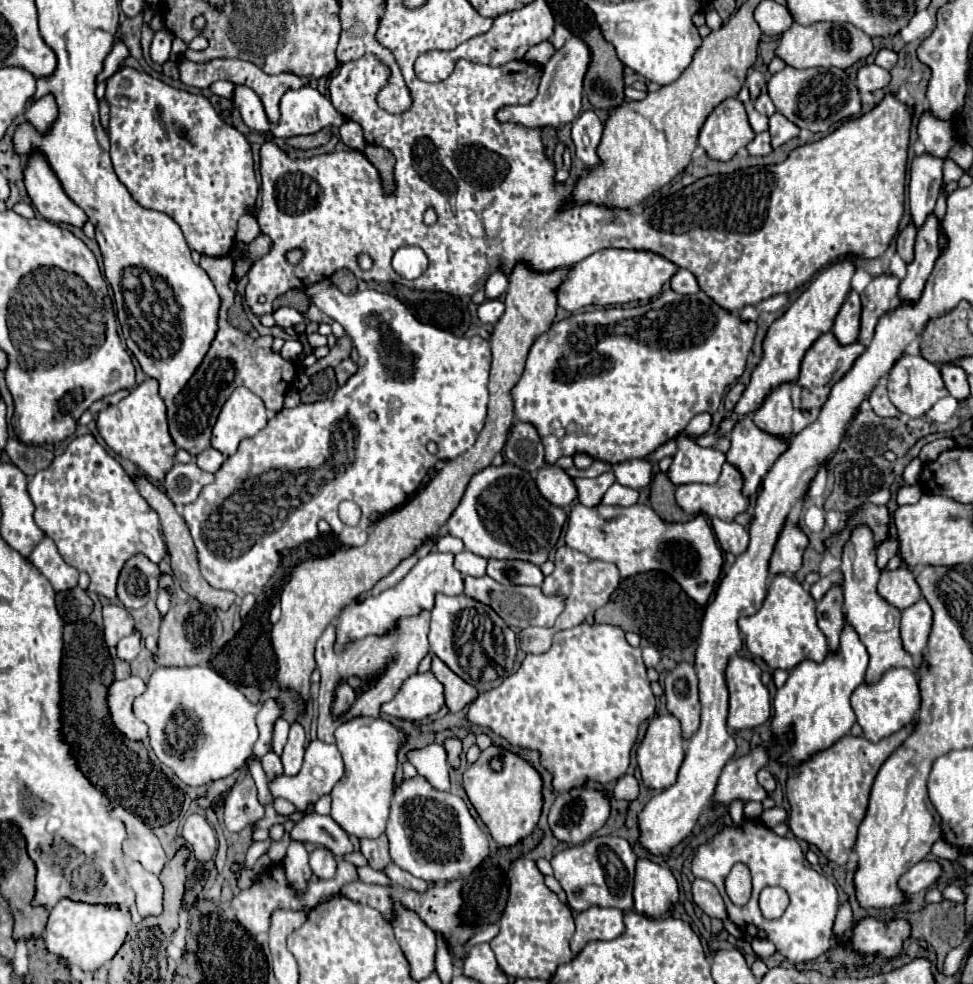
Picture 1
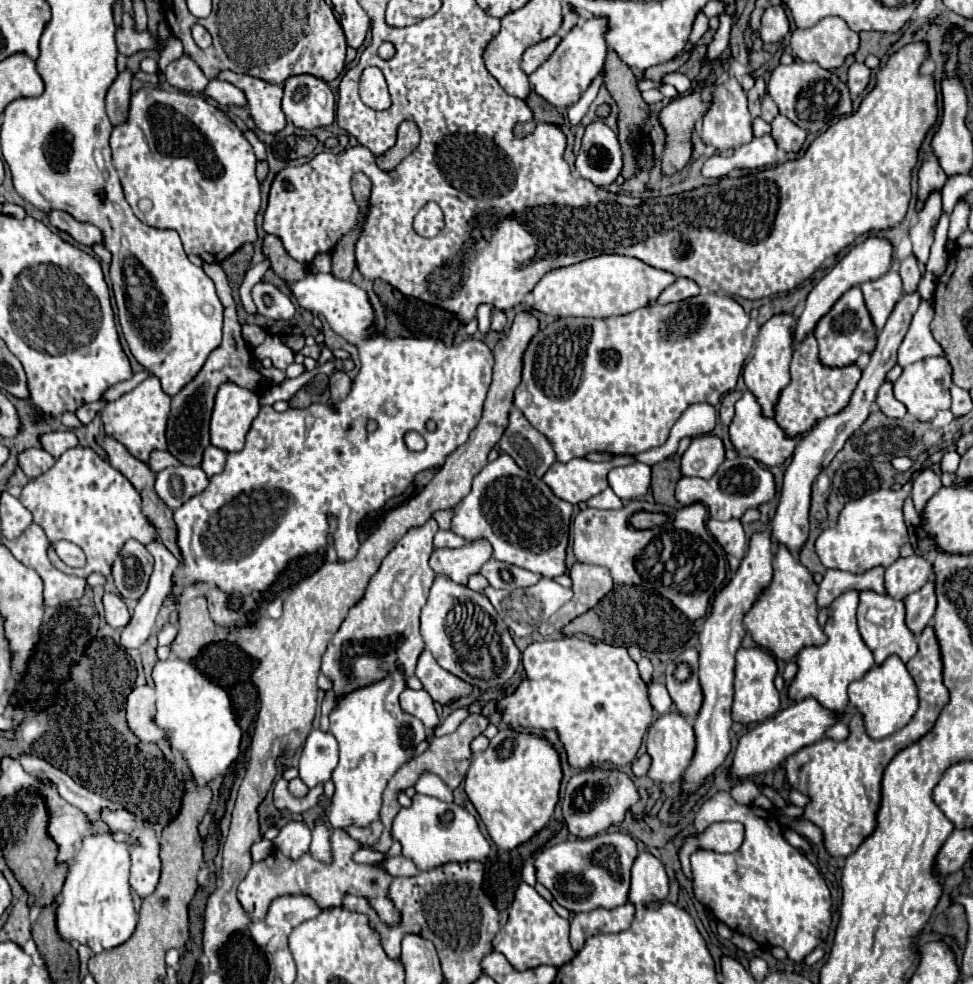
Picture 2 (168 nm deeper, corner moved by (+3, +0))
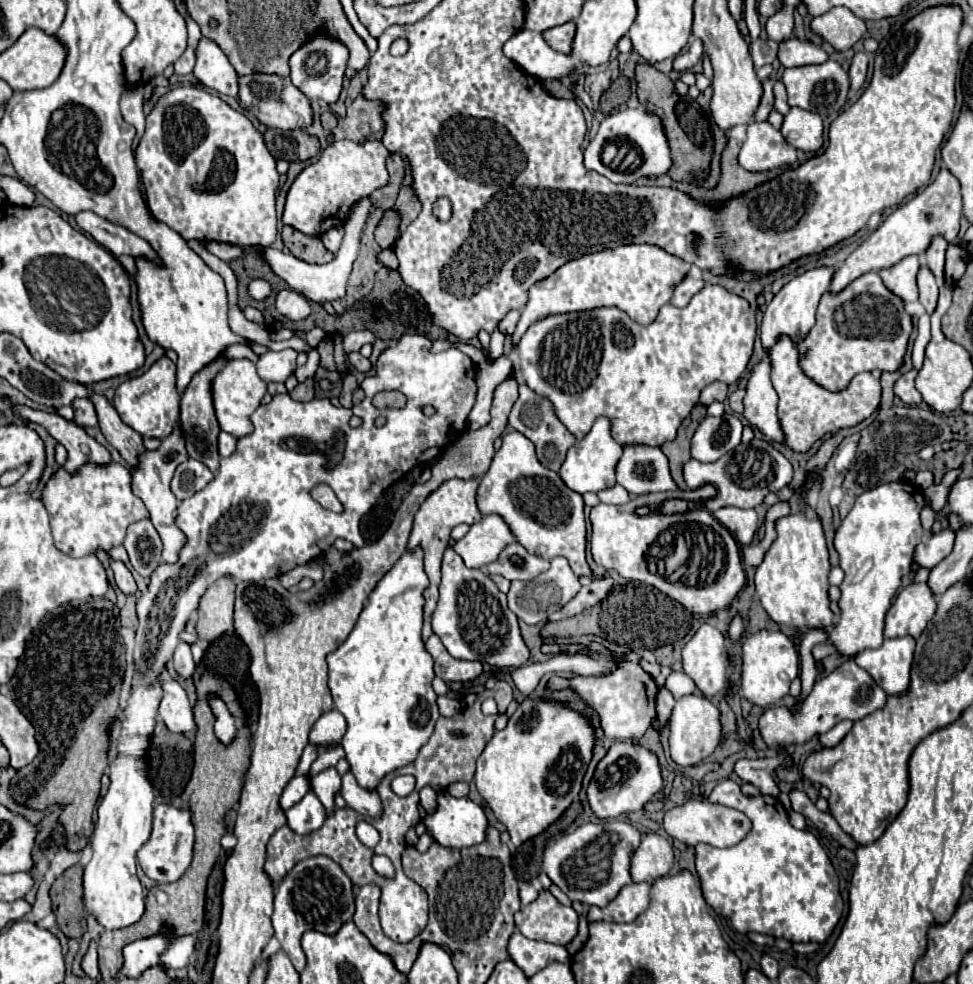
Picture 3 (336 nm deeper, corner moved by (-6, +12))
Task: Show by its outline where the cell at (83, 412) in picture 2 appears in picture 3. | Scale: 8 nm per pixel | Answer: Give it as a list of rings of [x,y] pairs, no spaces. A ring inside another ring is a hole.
[[[82,398],[82,400],[74,400],[72,404],[76,416],[74,416],[74,422],[80,424],[80,426],[96,426],[98,424],[98,418],[96,418],[96,408],[94,404],[90,402],[90,398]]]

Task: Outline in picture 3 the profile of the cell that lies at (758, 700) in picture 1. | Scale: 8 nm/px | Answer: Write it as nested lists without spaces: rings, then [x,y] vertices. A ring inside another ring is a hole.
[[[760,630],[744,640],[742,650],[742,696],[760,708],[774,706],[790,692],[790,682],[798,676],[798,654],[790,638],[780,630]]]

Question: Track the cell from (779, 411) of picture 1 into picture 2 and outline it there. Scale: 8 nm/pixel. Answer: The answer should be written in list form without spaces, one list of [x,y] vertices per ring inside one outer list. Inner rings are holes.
[[[775,314],[771,316],[757,334],[753,358],[747,362],[743,370],[743,378],[747,388],[757,396],[763,414],[773,418],[773,406],[781,394],[781,390],[789,384],[789,362],[793,354],[793,330],[795,330],[795,316],[793,314]]]

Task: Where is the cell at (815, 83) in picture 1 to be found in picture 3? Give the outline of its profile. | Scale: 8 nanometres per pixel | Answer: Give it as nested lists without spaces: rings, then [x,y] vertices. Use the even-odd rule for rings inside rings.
[[[826,60],[822,64],[810,64],[810,66],[786,68],[782,74],[782,82],[788,90],[788,104],[790,106],[798,106],[802,110],[820,114],[822,118],[838,114],[842,110],[842,106],[846,104],[848,90],[850,90],[848,74],[834,60]]]

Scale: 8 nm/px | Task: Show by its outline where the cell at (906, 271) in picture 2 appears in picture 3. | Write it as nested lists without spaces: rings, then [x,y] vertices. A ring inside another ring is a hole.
[[[926,264],[920,266],[916,282],[918,282],[918,290],[920,290],[920,302],[926,308],[926,312],[932,314],[936,308],[936,300],[938,300],[938,286],[936,286],[934,274],[930,272],[930,268]]]

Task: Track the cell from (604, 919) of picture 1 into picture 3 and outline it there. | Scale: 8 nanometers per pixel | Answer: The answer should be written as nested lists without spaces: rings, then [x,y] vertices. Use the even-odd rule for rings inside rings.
[[[630,884],[620,890],[620,894],[610,900],[606,906],[592,906],[586,920],[608,920],[608,922],[632,922],[638,914],[648,908],[650,902],[650,884]]]

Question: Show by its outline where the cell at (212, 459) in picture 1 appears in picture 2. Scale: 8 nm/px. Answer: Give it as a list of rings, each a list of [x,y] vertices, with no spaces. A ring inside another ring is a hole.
[[[209,446],[203,454],[203,462],[201,462],[201,470],[211,478],[215,474],[219,474],[223,468],[225,468],[225,458],[227,458],[227,452],[217,448],[217,446]]]

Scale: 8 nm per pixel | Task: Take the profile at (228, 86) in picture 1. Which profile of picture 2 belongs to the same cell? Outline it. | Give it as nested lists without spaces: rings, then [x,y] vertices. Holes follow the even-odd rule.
[[[183,54],[181,58],[173,60],[165,70],[165,78],[171,86],[175,86],[183,92],[189,92],[189,94],[203,92],[203,88],[209,82],[207,76],[201,72],[197,62],[189,54]]]

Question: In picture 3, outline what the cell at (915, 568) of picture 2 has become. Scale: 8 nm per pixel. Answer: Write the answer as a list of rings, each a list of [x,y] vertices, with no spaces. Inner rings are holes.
[[[946,528],[946,530],[938,532],[938,534],[930,536],[930,538],[924,538],[914,548],[912,562],[918,568],[932,570],[936,564],[940,564],[952,552],[952,546],[954,546],[954,532],[950,528]]]

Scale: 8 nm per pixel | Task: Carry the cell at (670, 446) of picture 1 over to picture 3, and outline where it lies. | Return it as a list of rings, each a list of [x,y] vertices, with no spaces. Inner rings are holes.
[[[598,418],[594,422],[592,430],[568,450],[566,460],[560,468],[560,478],[564,480],[564,484],[570,490],[574,490],[578,494],[612,488],[616,484],[614,468],[616,468],[620,456],[622,456],[622,446],[618,442],[614,442],[612,436],[610,436],[610,422],[606,418]]]

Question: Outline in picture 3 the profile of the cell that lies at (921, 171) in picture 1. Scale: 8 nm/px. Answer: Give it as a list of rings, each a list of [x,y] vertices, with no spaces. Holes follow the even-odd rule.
[[[934,236],[928,250],[924,252],[926,266],[934,272],[938,284],[944,282],[944,250],[946,250],[946,240],[942,236]]]

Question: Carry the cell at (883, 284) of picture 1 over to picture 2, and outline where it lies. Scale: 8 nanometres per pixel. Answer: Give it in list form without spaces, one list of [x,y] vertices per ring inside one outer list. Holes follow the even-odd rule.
[[[891,270],[879,280],[865,282],[861,284],[861,290],[865,296],[865,304],[871,312],[873,324],[877,330],[881,330],[889,318],[889,312],[893,312],[893,304],[897,304],[897,300],[903,296],[899,272]]]

